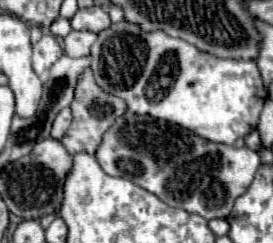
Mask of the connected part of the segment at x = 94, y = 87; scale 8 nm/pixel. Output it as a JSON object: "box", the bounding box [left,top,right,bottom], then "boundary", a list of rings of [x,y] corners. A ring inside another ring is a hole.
{"box":[62,69,126,155],"boundary":[[[84,69],[84,73],[80,75],[78,83],[76,83],[76,89],[74,89],[74,99],[70,103],[70,109],[72,109],[72,125],[70,129],[66,131],[66,135],[62,137],[62,145],[72,153],[90,153],[90,155],[96,155],[100,143],[102,143],[102,137],[104,133],[116,123],[118,115],[124,115],[126,113],[126,103],[114,95],[108,95],[94,79],[92,75],[92,69]]]}

